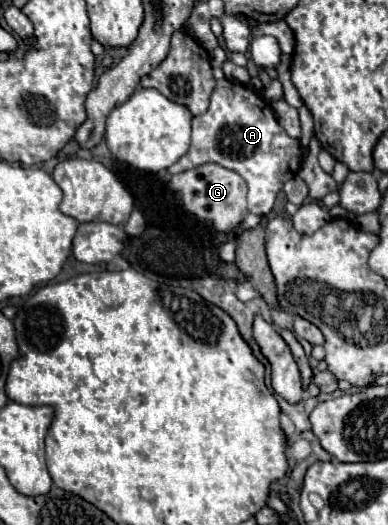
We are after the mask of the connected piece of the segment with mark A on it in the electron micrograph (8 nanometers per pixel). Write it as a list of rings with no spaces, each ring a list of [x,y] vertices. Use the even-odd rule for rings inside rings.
[[[220,79],[212,91],[208,111],[192,119],[192,143],[188,153],[166,171],[176,175],[204,163],[220,163],[222,167],[236,171],[248,183],[248,211],[254,215],[268,215],[276,195],[282,191],[284,183],[294,177],[302,163],[302,145],[278,125],[272,107],[258,97],[254,89]],[[224,131],[230,131],[232,137],[228,149],[220,149],[220,137]]]

